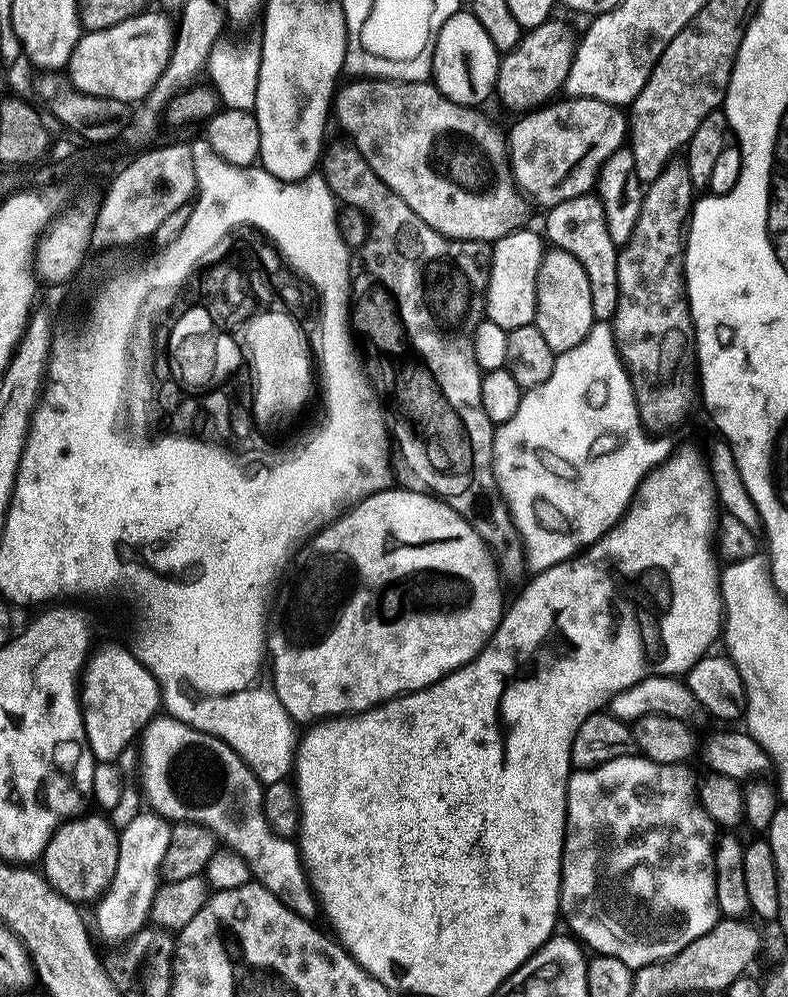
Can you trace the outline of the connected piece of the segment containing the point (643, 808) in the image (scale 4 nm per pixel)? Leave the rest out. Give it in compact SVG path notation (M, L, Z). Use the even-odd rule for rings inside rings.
M637 754L611 760L610 763L604 763L600 767L577 769L568 778L564 861L560 864L560 912L563 923L565 920L572 927L571 935L583 941L589 949L592 947L593 953L618 958L618 962L626 962L626 966L633 970L659 960L669 960L671 956L678 954L678 950L690 946L694 938L702 938L702 934L710 931L722 916L716 904L714 837L718 828L708 813L697 804L693 785L692 788L688 785L688 776L684 770L680 766L654 763L649 758Z

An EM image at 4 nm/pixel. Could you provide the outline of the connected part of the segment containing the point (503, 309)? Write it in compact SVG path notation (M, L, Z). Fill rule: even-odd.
M528 231L511 232L492 244L492 269L488 275L486 316L505 330L526 326L536 319L536 279L546 253L546 244L539 235L536 237Z

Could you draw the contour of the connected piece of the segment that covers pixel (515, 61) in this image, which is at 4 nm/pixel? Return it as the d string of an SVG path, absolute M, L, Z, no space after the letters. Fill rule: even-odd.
M549 18L542 22L542 26L527 29L521 35L519 46L512 52L503 53L500 69L496 72L494 92L497 97L500 95L506 107L528 110L543 105L554 92L563 89L572 58L576 55L578 36L572 33L566 21L556 19Z

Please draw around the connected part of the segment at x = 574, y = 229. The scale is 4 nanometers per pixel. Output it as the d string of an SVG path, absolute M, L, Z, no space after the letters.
M589 194L570 198L558 206L547 209L544 220L544 232L547 243L552 248L566 250L578 260L586 278L590 280L590 302L594 306L594 317L604 322L615 316L620 291L618 290L618 245L610 238L610 230L606 230L606 214L604 203L599 195Z

